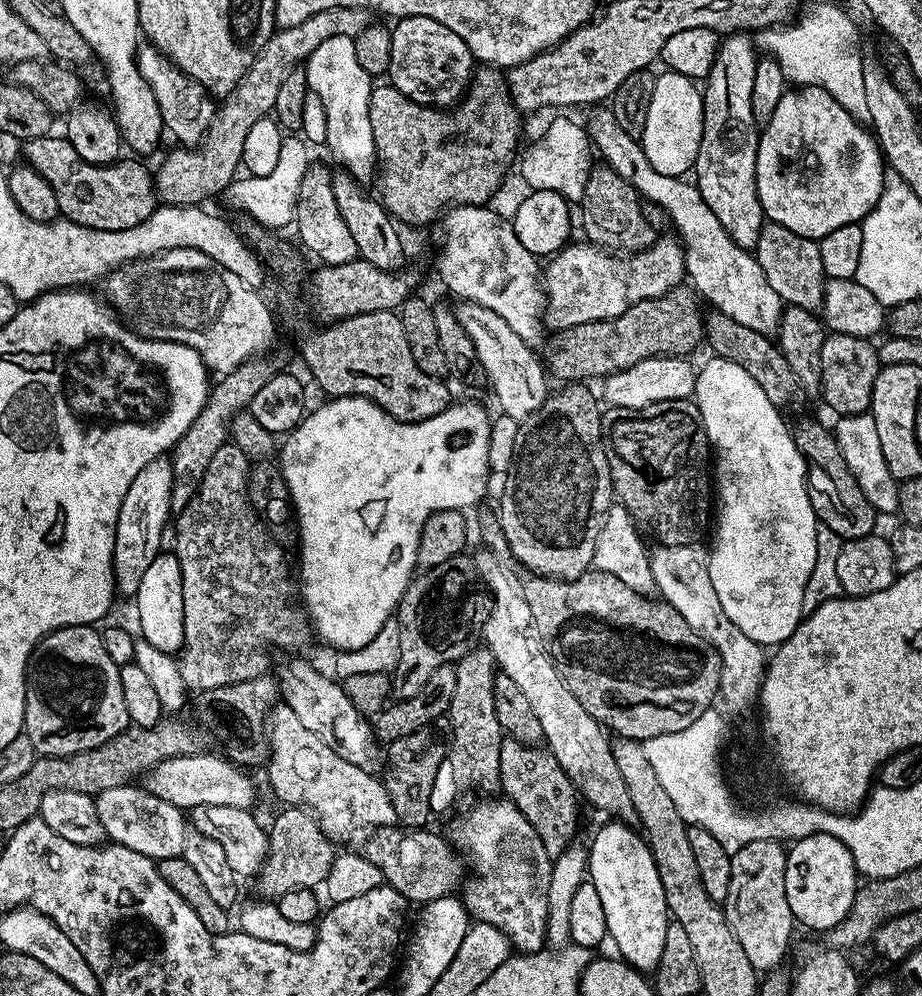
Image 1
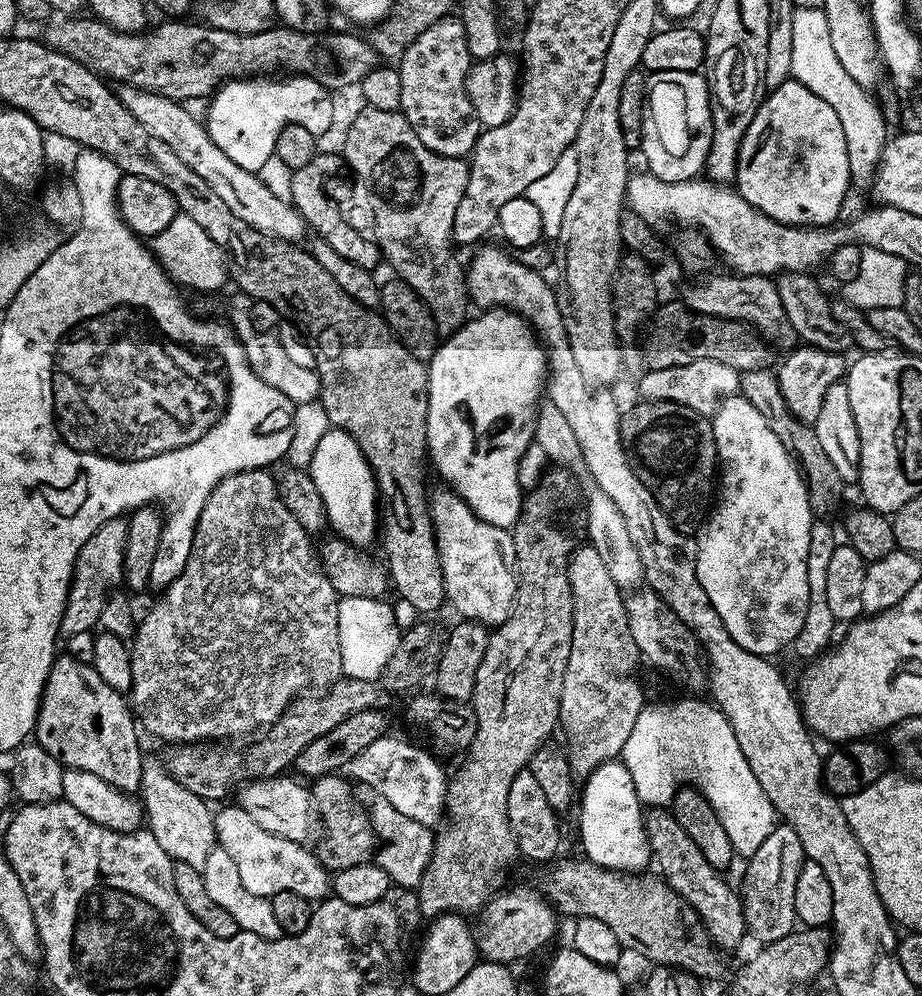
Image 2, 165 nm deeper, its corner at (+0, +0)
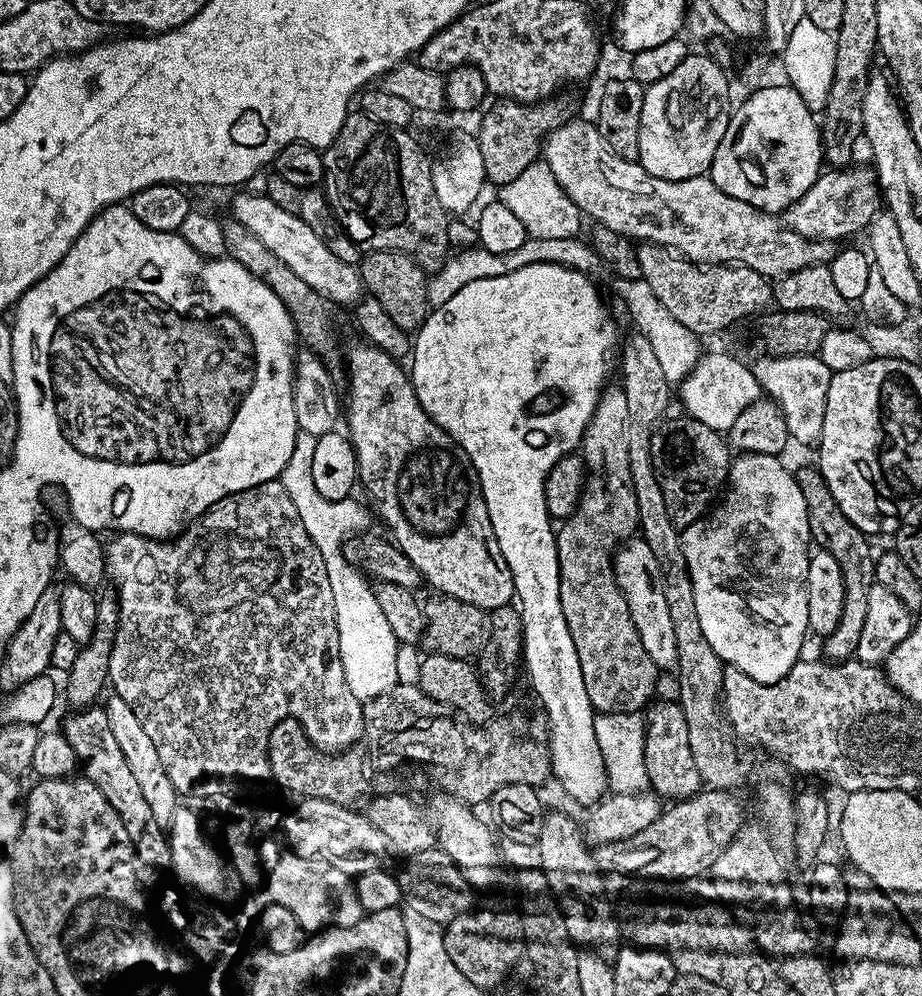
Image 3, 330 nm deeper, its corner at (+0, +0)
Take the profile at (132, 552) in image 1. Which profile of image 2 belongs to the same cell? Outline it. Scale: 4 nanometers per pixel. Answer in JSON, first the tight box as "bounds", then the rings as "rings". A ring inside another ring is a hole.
{"bounds":[60,518,128,636],"rings":[[[117,518],[106,522],[82,546],[76,559],[76,571],[72,573],[72,589],[68,592],[68,605],[60,623],[60,636],[92,632],[99,625],[102,610],[109,596],[121,587],[124,579],[124,547],[127,544],[128,520]]]}

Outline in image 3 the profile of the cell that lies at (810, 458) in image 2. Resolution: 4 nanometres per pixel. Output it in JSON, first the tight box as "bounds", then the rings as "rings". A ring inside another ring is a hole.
{"bounds":[799,471,876,662],"rings":[[[819,471],[799,473],[802,498],[806,498],[806,510],[808,511],[808,525],[810,526],[810,540],[816,548],[824,548],[830,554],[834,554],[835,561],[842,568],[842,618],[838,618],[838,626],[830,635],[823,637],[823,659],[828,662],[850,660],[855,657],[858,638],[862,638],[862,625],[866,622],[866,609],[870,590],[876,579],[876,562],[874,551],[868,545],[869,537],[854,526],[838,510],[838,502],[834,502],[834,494],[826,486]]]}

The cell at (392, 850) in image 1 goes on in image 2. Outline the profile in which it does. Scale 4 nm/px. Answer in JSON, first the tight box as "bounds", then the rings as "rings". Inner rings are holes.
{"bounds":[543,858,716,978],"rings":[[[587,858],[564,860],[548,872],[543,895],[571,918],[598,918],[614,930],[621,949],[637,952],[656,966],[683,968],[697,978],[716,972],[716,952],[700,915],[663,879],[600,868]]]}

